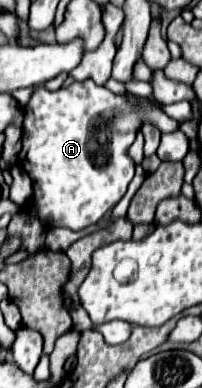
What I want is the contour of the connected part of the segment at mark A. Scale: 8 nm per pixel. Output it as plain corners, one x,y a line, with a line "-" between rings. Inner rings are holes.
90,79
82,83
76,81
70,87
58,91
34,87
34,93
26,105
28,111
24,111
24,121
22,121
24,149
18,159
18,165
30,175
34,185
34,197
24,209
36,213
48,227
66,227
72,231
80,231
90,225
96,225
108,211
112,211
112,207
124,197
135,174
136,163
128,155
128,149
134,143
138,125
152,121
162,133
174,131
178,127
178,121
170,119
166,113
154,107
154,101
146,101
146,99
142,101
148,103
150,107
138,111
124,97
112,93
106,87
96,85

